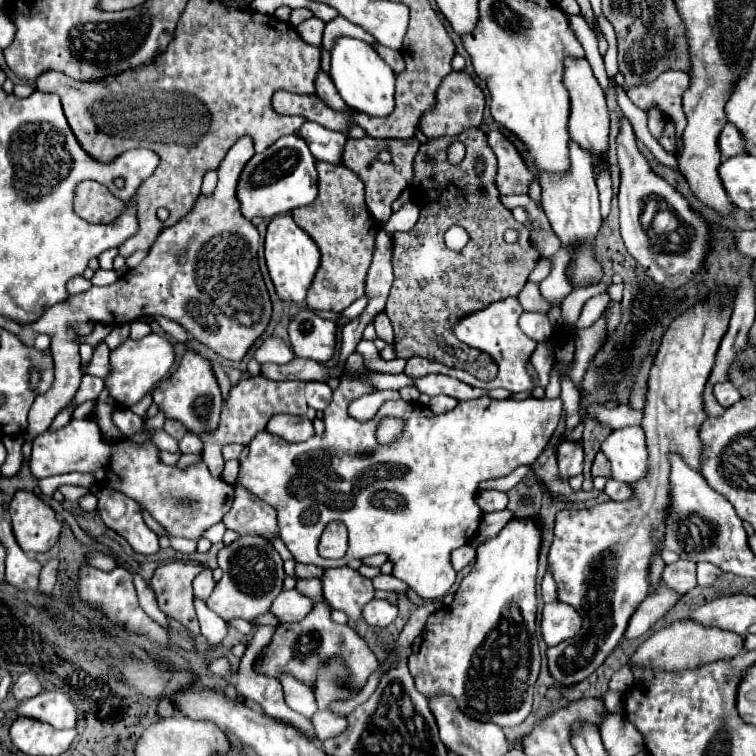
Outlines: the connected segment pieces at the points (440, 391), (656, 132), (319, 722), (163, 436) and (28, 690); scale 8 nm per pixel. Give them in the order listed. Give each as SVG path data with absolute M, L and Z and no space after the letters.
M427 375L417 379L415 383L419 387L421 393L435 397L435 395L449 395L455 397L457 401L465 401L465 399L475 399L475 397L483 397L487 395L487 391L483 389L473 389L465 383L459 383L453 377L445 377L445 375Z
M657 108L649 109L646 113L649 132L658 141L664 130L665 118Z
M317 711L313 717L309 717L309 721L311 721L319 741L335 737L347 727L345 717L339 717L335 713L331 713L331 711Z
M157 429L157 431L151 431L151 435L153 435L153 443L155 443L159 449L165 449L165 451L169 451L169 453L179 453L177 441L175 441L171 435L167 435L165 431Z
M27 673L27 675L21 675L21 677L13 683L11 691L13 691L13 695L15 695L17 701L23 701L23 699L31 699L31 697L39 695L39 693L43 691L43 687L41 687L41 681L39 681L35 675L29 675L29 673Z

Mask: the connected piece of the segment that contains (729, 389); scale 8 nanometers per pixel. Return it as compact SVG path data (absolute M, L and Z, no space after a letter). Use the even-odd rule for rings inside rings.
M727 381L727 383L717 383L715 389L713 389L713 393L715 393L717 401L719 401L723 407L731 407L733 403L737 403L737 401L741 399L739 391L737 391L735 385L729 383L729 381Z

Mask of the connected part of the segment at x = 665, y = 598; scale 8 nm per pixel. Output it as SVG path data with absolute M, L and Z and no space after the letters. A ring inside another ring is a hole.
M655 553L651 559L651 567L649 567L651 591L643 599L643 603L637 607L637 611L633 613L629 627L625 631L625 641L631 641L631 639L645 635L681 599L681 595L669 591L669 587L663 585L663 581L661 581L663 567L665 567L665 563L663 563L661 555Z

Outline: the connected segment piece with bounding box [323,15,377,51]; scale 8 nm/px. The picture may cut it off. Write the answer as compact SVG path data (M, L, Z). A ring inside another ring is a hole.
M339 15L337 19L333 19L333 21L329 21L329 23L325 25L323 47L325 47L327 51L331 51L331 47L335 45L335 39L339 39L339 37L361 39L361 41L365 41L365 43L371 45L371 47L377 45L377 41L375 41L375 37L373 37L371 33L367 33L363 27L359 27L359 25L351 23L351 21L347 21L347 19L341 17L341 15Z

